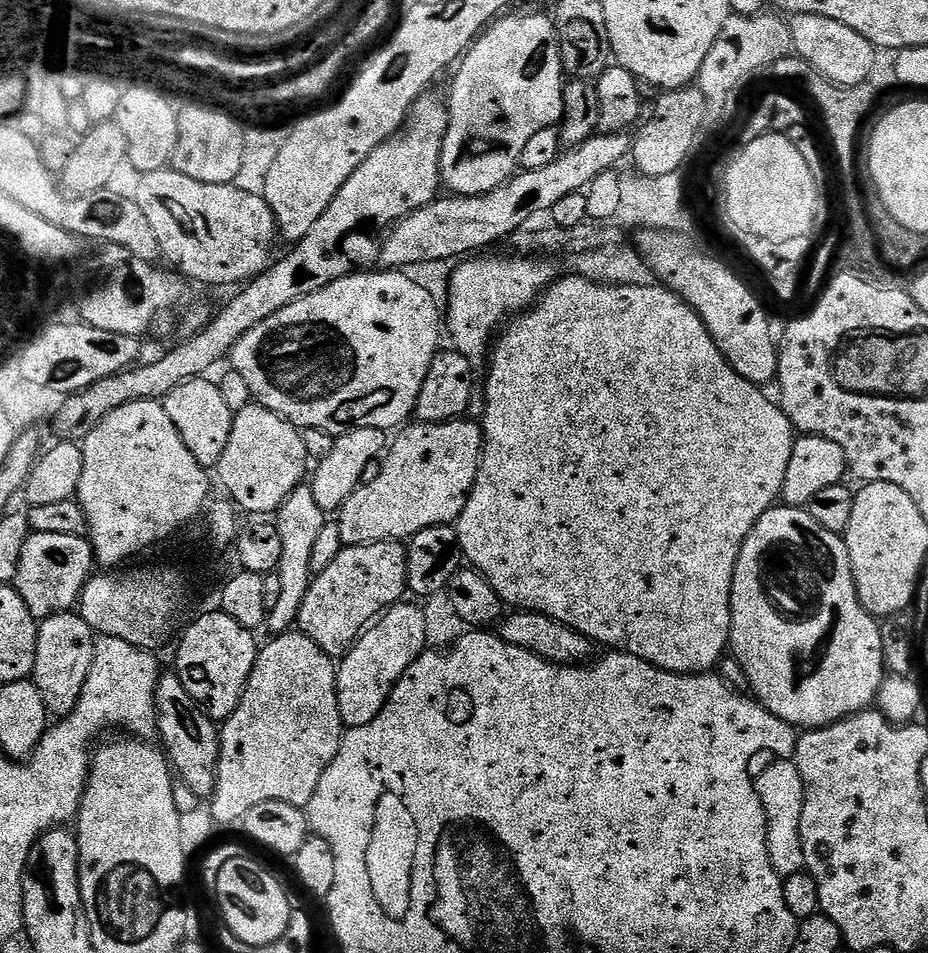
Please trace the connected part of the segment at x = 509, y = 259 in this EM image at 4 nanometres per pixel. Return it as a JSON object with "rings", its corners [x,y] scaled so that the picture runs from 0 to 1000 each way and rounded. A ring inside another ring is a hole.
{"rings":[[[555,267],[546,268],[526,269],[523,273],[513,273],[517,271],[497,272],[490,278],[484,292],[484,306],[481,318],[481,353],[482,356],[483,353],[487,356],[486,364],[498,370],[510,384],[517,384],[520,378],[523,381],[528,369],[528,362],[531,360],[540,341],[548,334],[572,323],[597,294],[595,281],[589,277],[589,272]]]}

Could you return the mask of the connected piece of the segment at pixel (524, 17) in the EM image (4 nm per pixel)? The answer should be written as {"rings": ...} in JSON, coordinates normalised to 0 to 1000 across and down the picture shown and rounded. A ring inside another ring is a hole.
{"rings":[[[582,13],[547,16],[552,15],[540,16],[510,42],[490,72],[487,93],[481,100],[483,135],[476,149],[474,188],[484,203],[494,206],[519,206],[552,188],[561,175],[567,149],[571,149],[580,136],[600,133],[608,125],[610,77],[603,60],[598,20]]]}

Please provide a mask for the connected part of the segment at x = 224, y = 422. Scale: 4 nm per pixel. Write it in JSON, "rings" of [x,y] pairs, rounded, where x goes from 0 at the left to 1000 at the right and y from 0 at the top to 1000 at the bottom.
{"rings":[[[228,397],[198,399],[196,405],[188,405],[176,421],[179,434],[183,434],[183,443],[188,443],[188,451],[200,464],[200,472],[209,476],[209,481],[221,493],[228,493],[236,488],[239,476],[244,476],[244,464],[248,464],[248,451],[252,433],[239,418],[236,402]]]}

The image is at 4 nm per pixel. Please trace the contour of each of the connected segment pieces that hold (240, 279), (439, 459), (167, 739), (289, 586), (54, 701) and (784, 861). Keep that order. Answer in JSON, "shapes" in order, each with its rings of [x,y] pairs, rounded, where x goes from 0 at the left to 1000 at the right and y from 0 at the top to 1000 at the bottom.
{"shapes":[[[[182,174],[172,177],[170,180],[156,180],[149,191],[149,204],[145,212],[153,220],[153,225],[157,225],[157,233],[162,233],[162,241],[166,241],[166,250],[168,251],[169,261],[182,273],[184,280],[192,283],[195,291],[204,290],[207,294],[212,294],[216,298],[254,298],[262,299],[264,296],[272,294],[276,290],[281,290],[289,282],[290,277],[294,276],[293,255],[300,252],[300,240],[297,230],[291,220],[289,213],[284,211],[283,205],[266,201],[263,197],[254,197],[253,192],[249,193],[223,193],[222,191],[213,191],[209,187],[200,187],[200,183],[191,180],[189,176]]],[[[492,439],[475,445],[444,443],[434,451],[428,452],[426,458],[427,463],[423,466],[421,463],[408,488],[409,496],[389,507],[366,533],[364,549],[372,573],[402,571],[417,567],[435,569],[460,554],[473,550],[486,551],[496,545],[498,535],[502,531],[504,519],[509,516],[517,492],[517,478],[522,475],[522,450],[512,440]]],[[[189,707],[173,708],[168,721],[168,768],[193,822],[203,826],[210,835],[227,836],[233,827],[237,799],[237,764],[234,757],[227,756],[209,737],[209,732],[200,728],[200,720],[196,720],[193,709]]],[[[335,511],[319,512],[308,523],[308,527],[296,538],[295,549],[300,560],[304,560],[304,590],[300,597],[302,618],[296,618],[295,629],[292,631],[287,647],[287,659],[290,664],[301,665],[316,662],[322,652],[325,632],[330,627],[330,619],[336,614],[337,600],[334,598],[334,584],[338,577],[338,568],[351,549],[351,538],[345,534],[343,527],[338,527]]],[[[81,641],[64,642],[42,652],[33,712],[41,720],[47,740],[57,752],[68,753],[80,745],[88,728],[88,720],[93,720],[93,707],[97,707],[97,699],[101,695],[103,673],[99,658]]],[[[837,796],[813,818],[817,837],[821,837],[821,846],[825,850],[828,874],[825,875],[825,892],[830,896],[830,909],[842,921],[855,919],[867,914],[866,893],[864,892],[864,846],[866,845],[866,822],[864,812],[860,812],[857,796]]]]}

